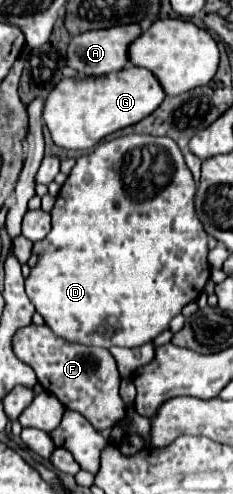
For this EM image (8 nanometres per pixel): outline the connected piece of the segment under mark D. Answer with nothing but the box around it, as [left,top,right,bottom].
[25,134,209,346]

